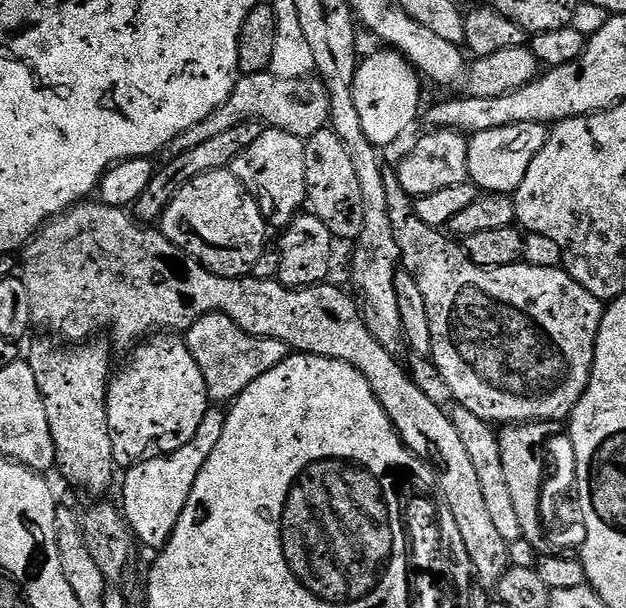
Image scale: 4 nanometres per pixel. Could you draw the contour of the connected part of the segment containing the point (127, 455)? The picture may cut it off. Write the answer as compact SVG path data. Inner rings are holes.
M160 332L134 346L131 355L127 369L118 370L107 387L109 435L113 439L113 459L119 467L185 447L197 435L209 408L205 375L201 375L201 367L197 367L197 359L193 359L182 336Z

